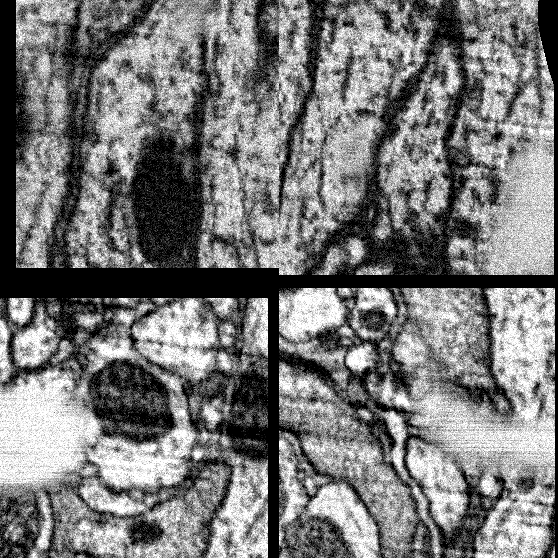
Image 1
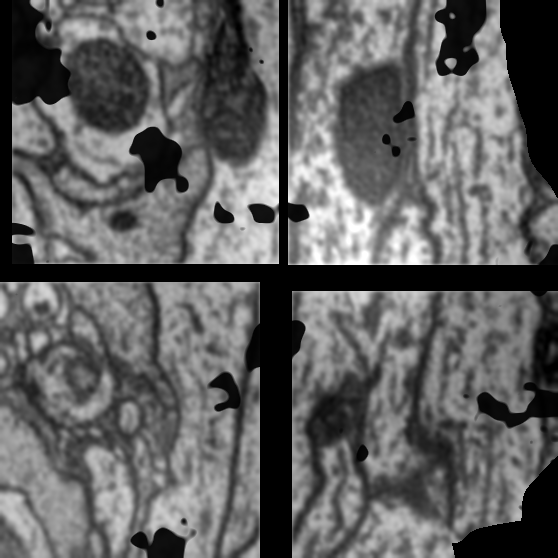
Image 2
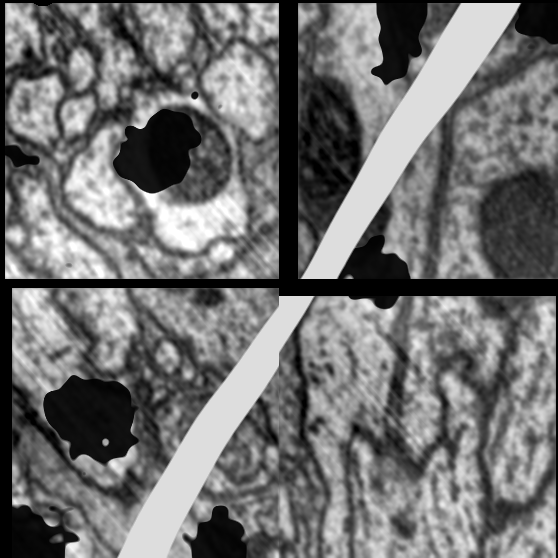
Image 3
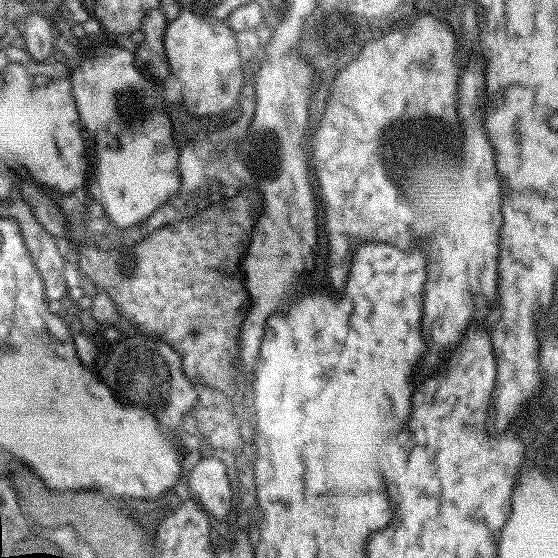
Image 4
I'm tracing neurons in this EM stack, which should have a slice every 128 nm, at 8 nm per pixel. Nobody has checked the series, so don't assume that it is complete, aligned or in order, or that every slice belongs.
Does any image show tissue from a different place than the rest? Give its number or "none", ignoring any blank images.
none

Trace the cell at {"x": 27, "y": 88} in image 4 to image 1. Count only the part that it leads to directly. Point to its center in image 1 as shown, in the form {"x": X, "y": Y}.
{"x": 33, "y": 346}

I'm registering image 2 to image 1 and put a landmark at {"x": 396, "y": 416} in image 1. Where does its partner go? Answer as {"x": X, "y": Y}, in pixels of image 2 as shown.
{"x": 61, "y": 404}

